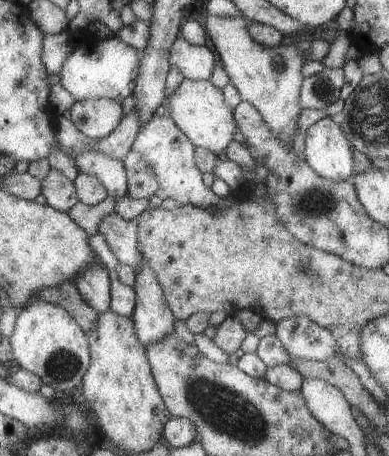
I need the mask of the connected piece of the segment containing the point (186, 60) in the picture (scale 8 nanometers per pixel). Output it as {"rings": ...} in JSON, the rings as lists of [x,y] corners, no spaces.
{"rings":[[[180,33],[171,49],[170,63],[172,67],[179,67],[187,78],[201,81],[213,75],[213,68],[220,64],[220,60],[212,45],[191,45]]]}

